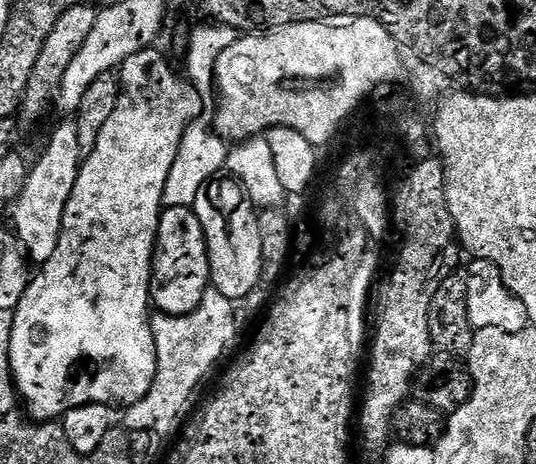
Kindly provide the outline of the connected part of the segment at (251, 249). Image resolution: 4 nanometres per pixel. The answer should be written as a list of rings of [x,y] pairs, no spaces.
[[[221,176],[203,187],[191,208],[199,216],[199,224],[203,224],[212,289],[234,300],[247,297],[256,286],[262,285],[263,244],[259,240],[258,207],[236,178]]]

